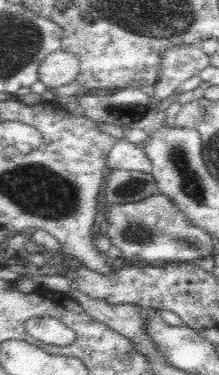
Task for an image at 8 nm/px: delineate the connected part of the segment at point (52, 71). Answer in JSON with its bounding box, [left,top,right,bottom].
[39,49,80,90]

